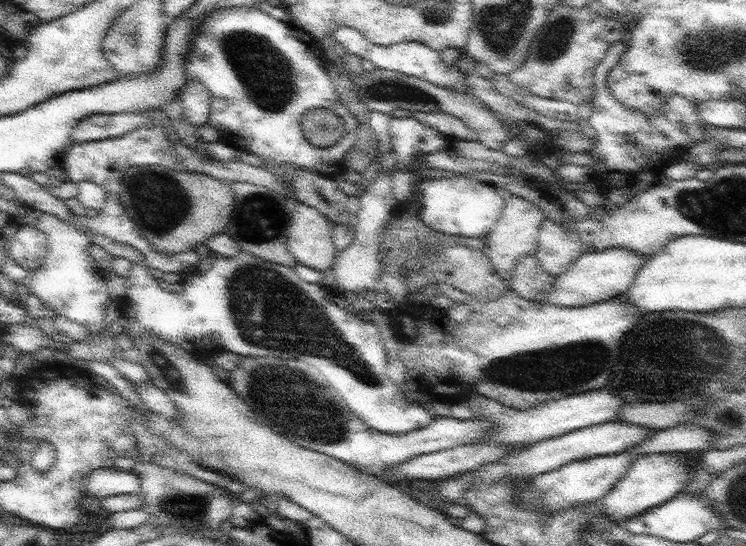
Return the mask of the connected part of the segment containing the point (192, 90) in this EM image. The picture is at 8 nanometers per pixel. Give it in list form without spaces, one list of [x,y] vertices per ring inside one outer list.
[[[190,79],[182,88],[181,101],[186,119],[197,130],[209,121],[211,96],[209,88],[198,79]]]

